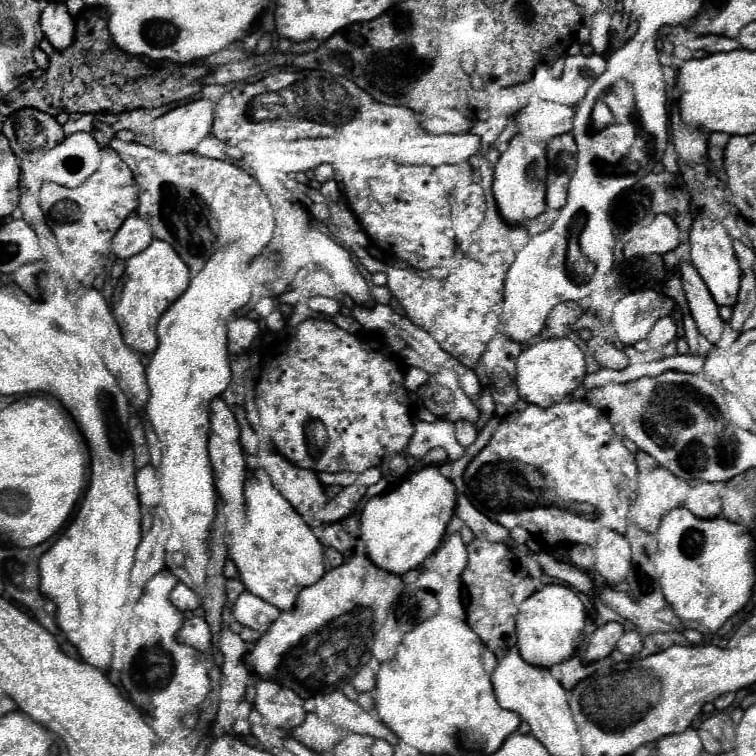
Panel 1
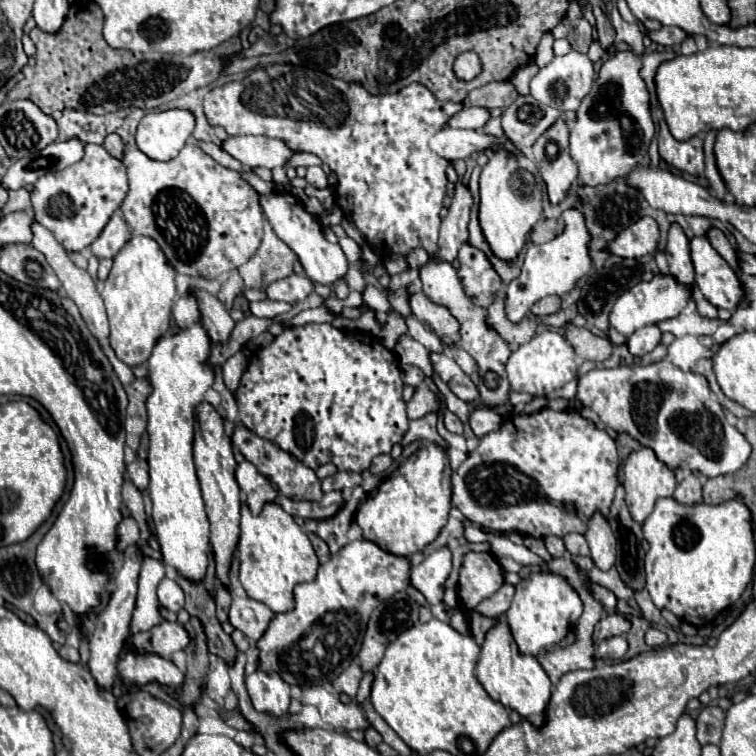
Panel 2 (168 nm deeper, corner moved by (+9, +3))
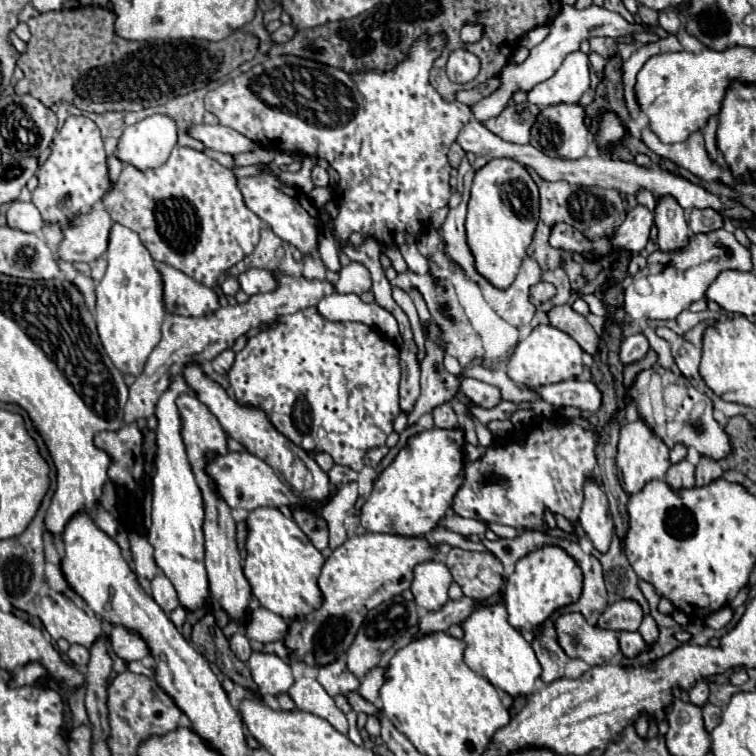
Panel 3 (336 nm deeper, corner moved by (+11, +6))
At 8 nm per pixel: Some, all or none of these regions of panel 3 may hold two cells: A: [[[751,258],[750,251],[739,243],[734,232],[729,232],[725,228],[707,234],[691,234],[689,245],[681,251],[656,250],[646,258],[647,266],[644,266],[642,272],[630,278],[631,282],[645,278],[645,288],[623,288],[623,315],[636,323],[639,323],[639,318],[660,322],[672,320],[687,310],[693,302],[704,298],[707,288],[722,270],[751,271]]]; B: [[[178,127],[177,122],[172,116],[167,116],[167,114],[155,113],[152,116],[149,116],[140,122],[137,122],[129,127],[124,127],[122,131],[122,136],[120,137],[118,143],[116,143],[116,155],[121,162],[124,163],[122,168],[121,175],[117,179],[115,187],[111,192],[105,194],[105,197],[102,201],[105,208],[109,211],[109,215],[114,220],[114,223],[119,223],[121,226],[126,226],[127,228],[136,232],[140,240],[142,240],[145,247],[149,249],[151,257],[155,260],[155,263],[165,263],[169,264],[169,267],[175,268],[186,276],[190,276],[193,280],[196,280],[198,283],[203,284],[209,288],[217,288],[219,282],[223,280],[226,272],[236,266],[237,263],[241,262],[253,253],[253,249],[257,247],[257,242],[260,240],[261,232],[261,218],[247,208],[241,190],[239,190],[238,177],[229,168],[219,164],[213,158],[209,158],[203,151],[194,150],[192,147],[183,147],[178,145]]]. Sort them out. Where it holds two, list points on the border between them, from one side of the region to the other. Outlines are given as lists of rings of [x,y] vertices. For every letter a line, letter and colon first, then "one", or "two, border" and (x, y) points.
A: one
B: two, border (178, 145), (156, 167), (149, 167), (144, 170), (130, 163), (124, 163)

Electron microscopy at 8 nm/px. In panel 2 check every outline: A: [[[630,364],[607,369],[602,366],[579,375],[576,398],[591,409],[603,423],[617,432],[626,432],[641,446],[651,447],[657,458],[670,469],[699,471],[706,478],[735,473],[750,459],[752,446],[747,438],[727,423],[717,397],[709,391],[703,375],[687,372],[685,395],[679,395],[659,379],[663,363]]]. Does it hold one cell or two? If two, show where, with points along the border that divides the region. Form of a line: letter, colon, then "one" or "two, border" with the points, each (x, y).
A: one

